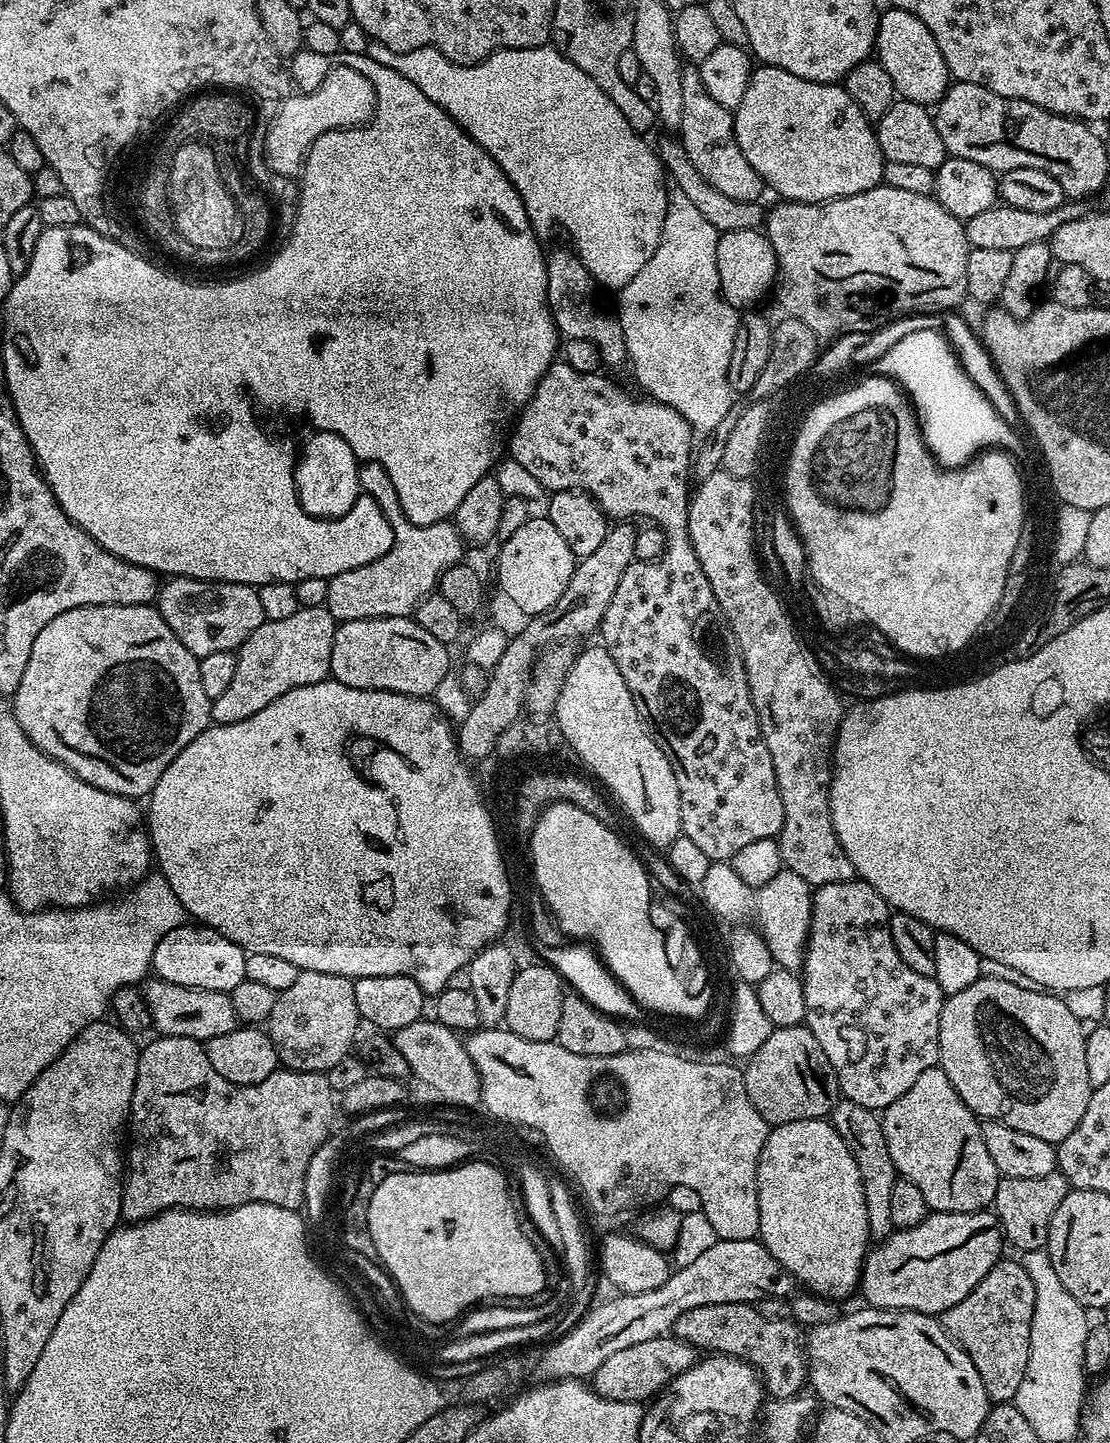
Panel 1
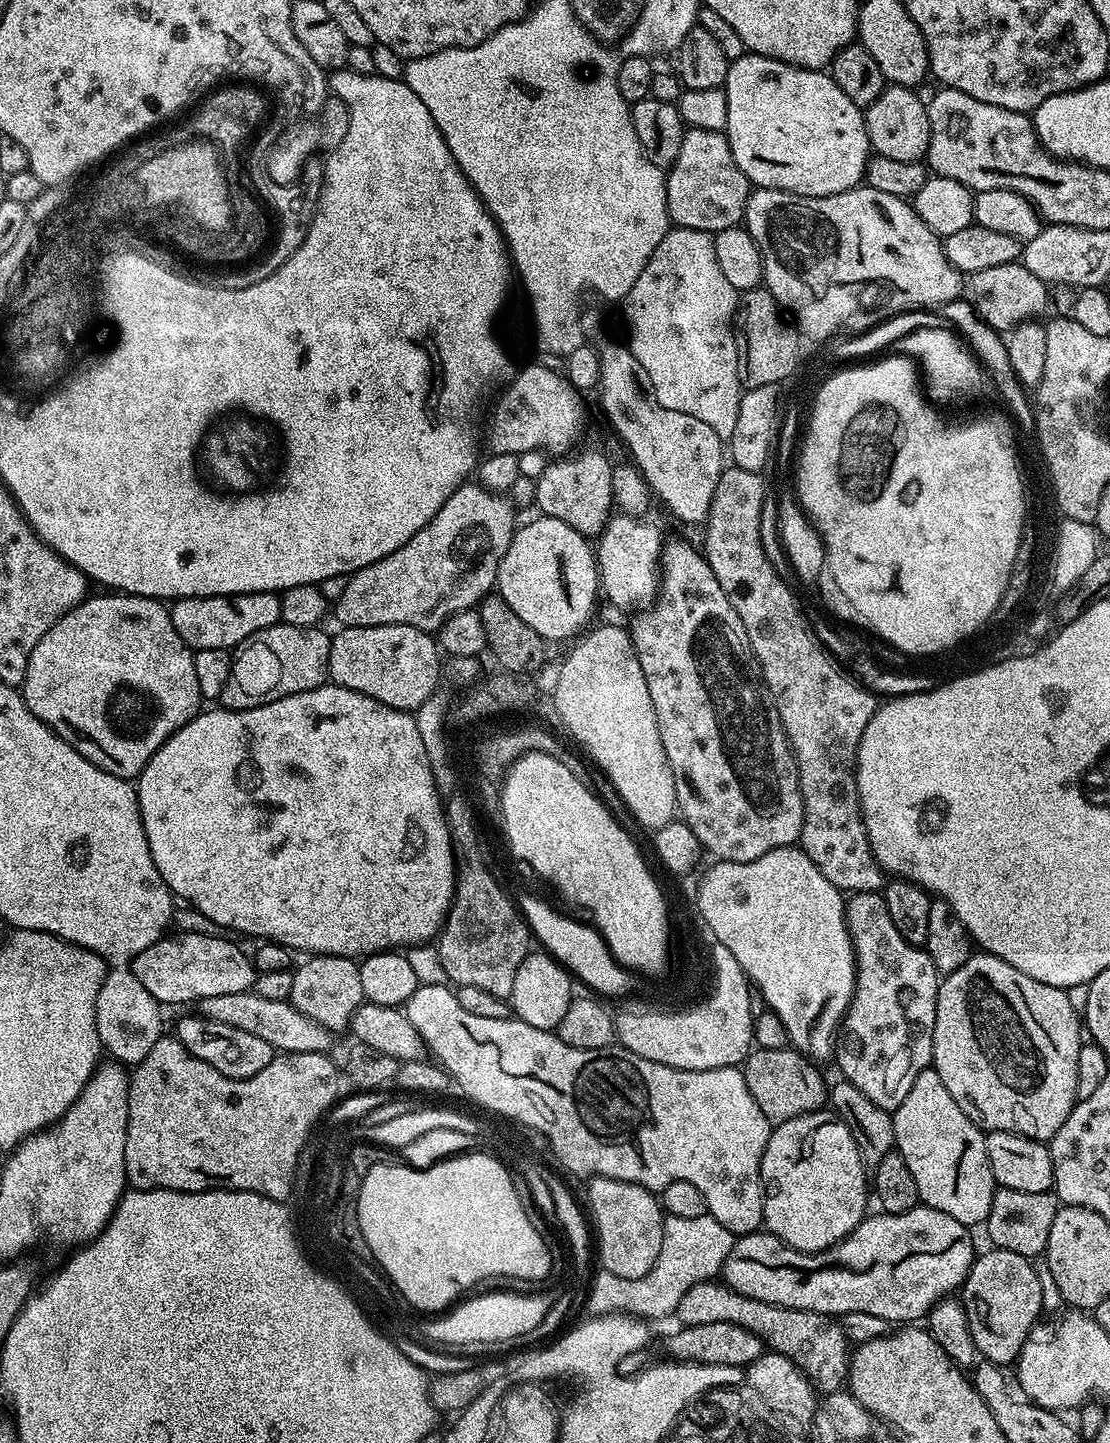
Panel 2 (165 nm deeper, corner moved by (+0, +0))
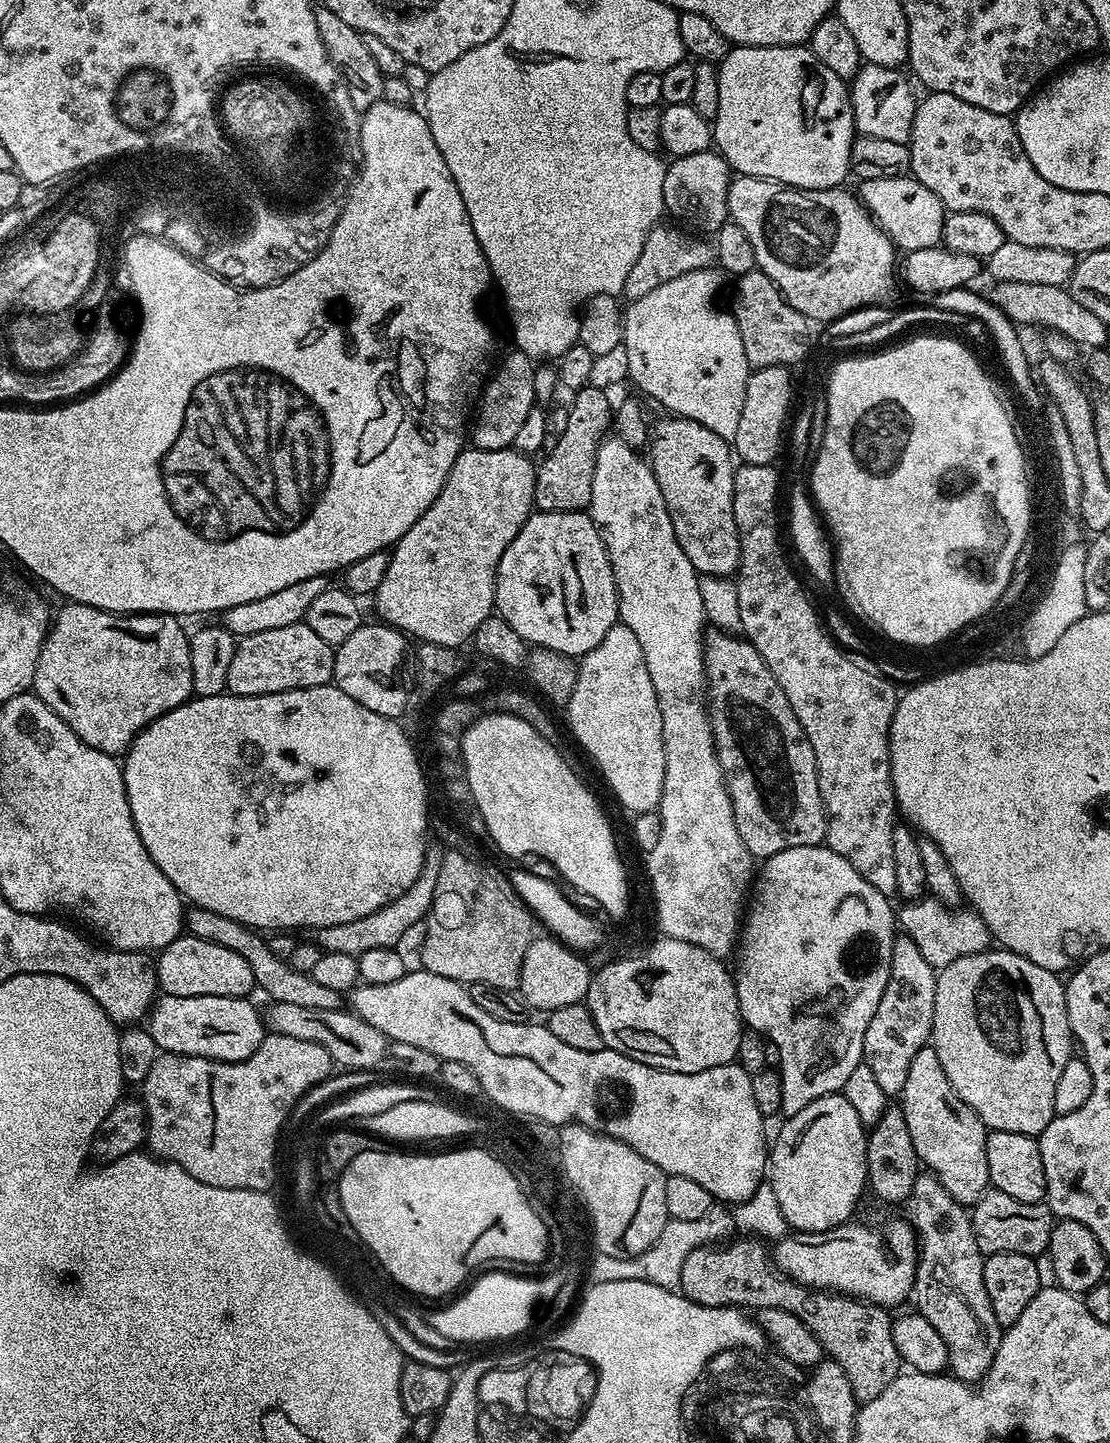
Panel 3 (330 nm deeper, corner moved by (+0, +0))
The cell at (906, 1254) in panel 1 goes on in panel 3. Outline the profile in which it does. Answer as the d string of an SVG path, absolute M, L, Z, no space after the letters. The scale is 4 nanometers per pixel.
M907 1219L904 1220L888 1220L885 1224L880 1224L877 1228L871 1228L868 1224L856 1224L857 1222L849 1222L840 1224L837 1228L832 1228L828 1232L796 1232L795 1234L785 1235L783 1238L775 1241L774 1247L771 1249L772 1263L780 1269L784 1275L789 1276L791 1280L796 1280L803 1284L805 1288L815 1288L821 1292L834 1292L842 1296L854 1296L858 1300L865 1301L869 1304L878 1304L885 1310L892 1310L895 1304L900 1304L904 1299L913 1295L916 1286L916 1261L918 1259L918 1235L916 1229L912 1227Z

